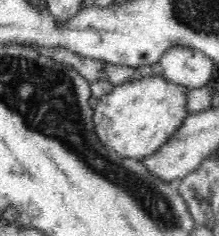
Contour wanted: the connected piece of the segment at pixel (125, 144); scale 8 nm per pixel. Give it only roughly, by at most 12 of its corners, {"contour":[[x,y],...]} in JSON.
{"contour":[[148,72],[93,106],[119,156],[158,151],[188,116],[187,91]]}

